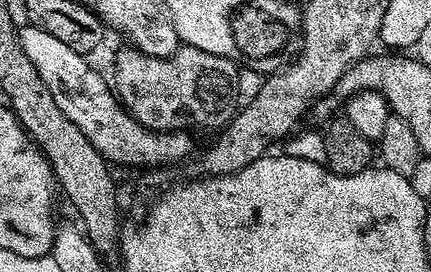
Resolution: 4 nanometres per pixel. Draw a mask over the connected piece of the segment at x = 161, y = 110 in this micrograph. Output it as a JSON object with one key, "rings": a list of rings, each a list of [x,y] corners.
{"rings":[[[184,45],[178,46],[177,52],[171,58],[155,58],[143,54],[137,48],[126,48],[115,57],[111,81],[122,106],[148,131],[175,131],[193,127],[217,127],[216,129],[221,129],[226,123],[230,123],[233,116],[237,114],[239,110],[238,64],[219,57],[215,53],[203,53],[203,49]]]}

